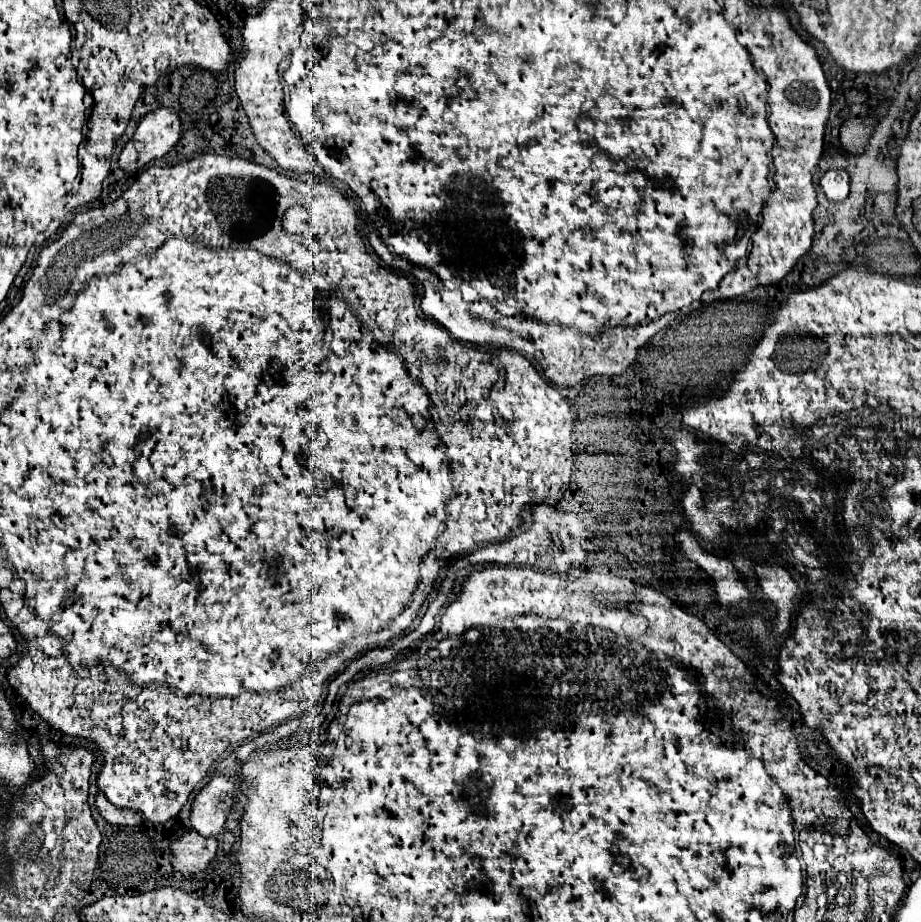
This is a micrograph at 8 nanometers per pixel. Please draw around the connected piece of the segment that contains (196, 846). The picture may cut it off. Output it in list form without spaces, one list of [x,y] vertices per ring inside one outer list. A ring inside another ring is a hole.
[[[191,830],[171,844],[171,864],[183,876],[193,876],[209,866],[215,850],[215,838],[205,838],[199,832]]]

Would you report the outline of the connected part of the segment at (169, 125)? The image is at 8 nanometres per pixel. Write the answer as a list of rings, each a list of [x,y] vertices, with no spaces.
[[[169,108],[149,112],[139,122],[133,138],[123,146],[119,168],[125,172],[137,172],[151,160],[167,154],[179,140],[179,126],[179,116]]]

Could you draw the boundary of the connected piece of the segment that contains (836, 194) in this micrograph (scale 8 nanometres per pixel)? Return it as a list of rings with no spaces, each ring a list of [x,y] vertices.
[[[829,170],[821,180],[819,180],[821,190],[825,192],[827,200],[831,202],[841,202],[849,194],[849,174],[845,170]]]

